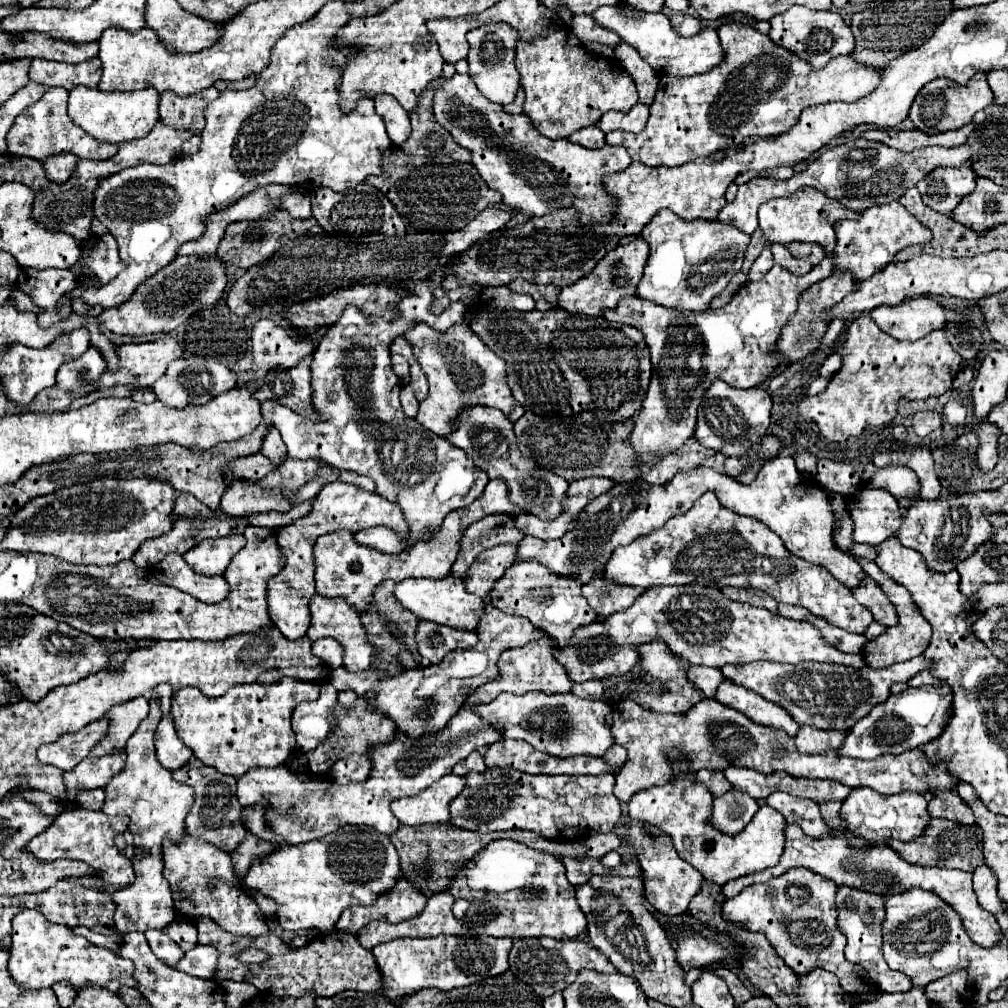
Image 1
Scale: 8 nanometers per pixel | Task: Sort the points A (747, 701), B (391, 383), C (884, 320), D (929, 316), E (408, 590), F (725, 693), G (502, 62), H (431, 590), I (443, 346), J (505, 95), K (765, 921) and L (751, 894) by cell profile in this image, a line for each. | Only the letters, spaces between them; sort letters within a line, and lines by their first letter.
A F
B
C D
E H
G J
I
K L

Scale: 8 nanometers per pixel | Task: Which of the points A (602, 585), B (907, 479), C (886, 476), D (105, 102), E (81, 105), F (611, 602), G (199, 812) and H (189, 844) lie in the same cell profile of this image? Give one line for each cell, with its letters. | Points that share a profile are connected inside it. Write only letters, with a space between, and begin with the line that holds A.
A F
B C
D E
G
H

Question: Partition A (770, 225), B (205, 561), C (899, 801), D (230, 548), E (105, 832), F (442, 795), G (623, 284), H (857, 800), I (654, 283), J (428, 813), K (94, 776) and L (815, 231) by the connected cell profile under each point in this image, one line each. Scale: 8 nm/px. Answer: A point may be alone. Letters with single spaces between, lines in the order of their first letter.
A L
B D
C H
E
F J
G
I
K

